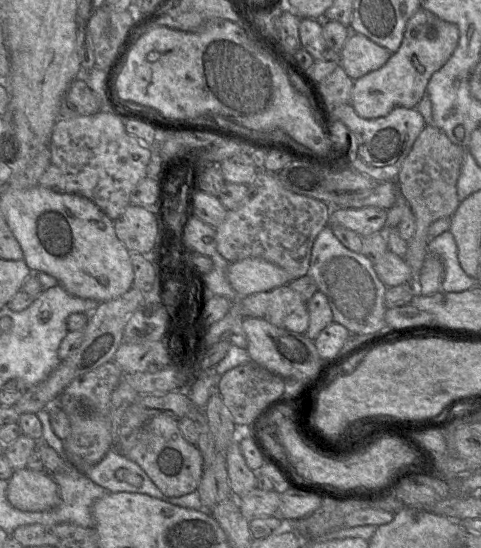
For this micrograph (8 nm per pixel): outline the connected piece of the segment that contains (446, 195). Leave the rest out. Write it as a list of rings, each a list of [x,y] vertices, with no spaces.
[[[426,125],[405,158],[396,178],[399,194],[403,196],[416,220],[416,231],[407,242],[405,262],[412,270],[412,278],[403,284],[410,284],[414,296],[420,294],[419,273],[428,255],[428,229],[441,218],[451,218],[460,201],[457,194],[457,182],[463,166],[463,149],[453,143],[440,128]]]

